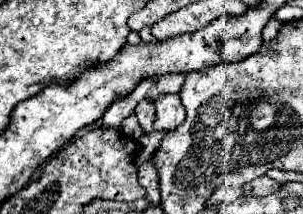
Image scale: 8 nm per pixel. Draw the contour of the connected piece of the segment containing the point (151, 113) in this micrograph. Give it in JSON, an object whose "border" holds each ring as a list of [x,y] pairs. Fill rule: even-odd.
{"border":[[[149,99],[139,101],[139,105],[135,107],[135,115],[139,117],[139,125],[145,131],[145,135],[151,133],[153,131],[153,121],[155,121],[155,105],[153,105],[153,101],[149,101]]]}

